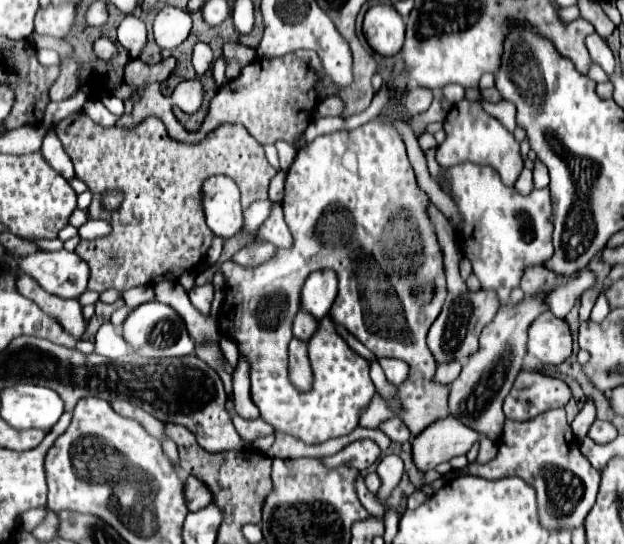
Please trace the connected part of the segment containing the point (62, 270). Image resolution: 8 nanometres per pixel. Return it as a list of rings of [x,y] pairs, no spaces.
[[[40,251],[18,259],[22,271],[32,275],[42,289],[58,297],[78,297],[88,283],[88,265],[76,253]]]

